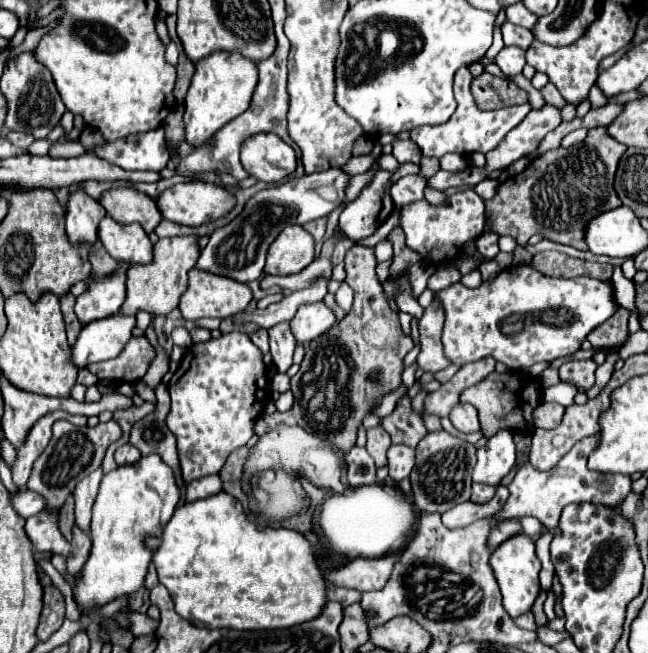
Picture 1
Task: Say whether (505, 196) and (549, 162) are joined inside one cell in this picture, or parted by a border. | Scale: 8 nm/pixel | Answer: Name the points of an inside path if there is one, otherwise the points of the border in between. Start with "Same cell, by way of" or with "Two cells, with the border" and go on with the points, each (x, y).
Same cell, by way of (528, 183)

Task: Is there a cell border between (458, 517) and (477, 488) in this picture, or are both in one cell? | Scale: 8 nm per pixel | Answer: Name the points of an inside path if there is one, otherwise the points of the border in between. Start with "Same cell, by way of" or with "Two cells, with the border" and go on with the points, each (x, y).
Two cells, with the border (470, 500), (472, 501), (472, 503), (477, 503), (480, 505), (488, 503), (488, 501), (491, 501), (494, 498), (496, 486)

